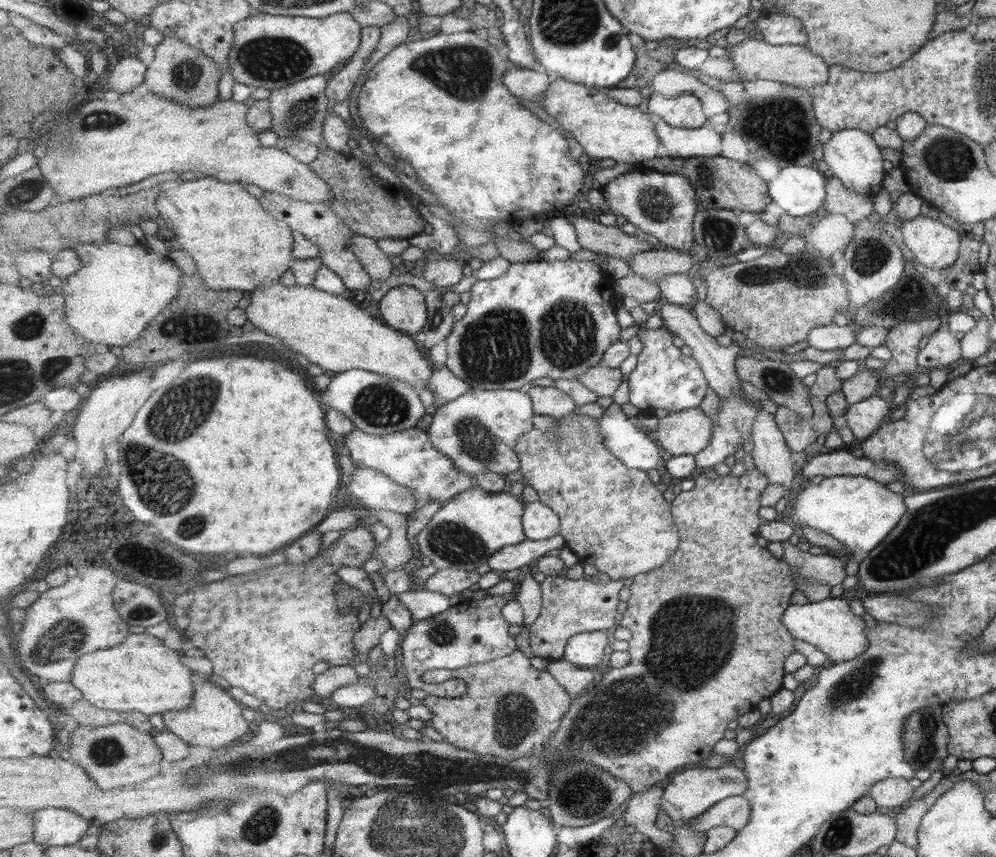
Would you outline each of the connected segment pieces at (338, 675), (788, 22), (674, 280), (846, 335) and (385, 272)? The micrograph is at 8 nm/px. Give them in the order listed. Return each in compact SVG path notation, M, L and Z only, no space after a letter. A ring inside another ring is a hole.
M352 665L329 667L316 678L313 689L317 699L328 704L328 700L335 690L359 681L359 674L353 670Z
M755 15L755 25L762 39L772 45L805 45L808 39L801 21L792 16Z
M687 274L669 275L658 281L662 295L669 303L694 307L699 300L697 286Z
M834 324L812 329L806 337L809 347L817 350L831 351L845 348L855 342L856 331L849 326L836 326Z
M356 235L350 246L351 252L358 256L372 280L389 280L396 274L391 256L381 250L377 239Z

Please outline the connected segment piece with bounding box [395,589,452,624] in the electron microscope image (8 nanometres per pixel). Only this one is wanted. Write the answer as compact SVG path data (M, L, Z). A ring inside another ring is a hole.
M427 589L422 591L409 590L404 593L395 593L395 595L411 612L412 624L442 614L452 607L449 596Z

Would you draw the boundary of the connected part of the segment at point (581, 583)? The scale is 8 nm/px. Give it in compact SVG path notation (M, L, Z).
M555 575L546 577L542 582L543 610L540 618L529 628L530 646L535 655L548 661L561 660L564 658L569 640L576 634L591 631L614 631L617 627L617 606L619 606L619 594L625 584L621 580L610 579L606 583L603 581L592 582L592 579L573 580L565 575Z

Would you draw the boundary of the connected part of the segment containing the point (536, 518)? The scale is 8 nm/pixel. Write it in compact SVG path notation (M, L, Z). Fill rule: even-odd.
M540 500L526 504L524 531L529 540L549 540L560 534L560 516Z

